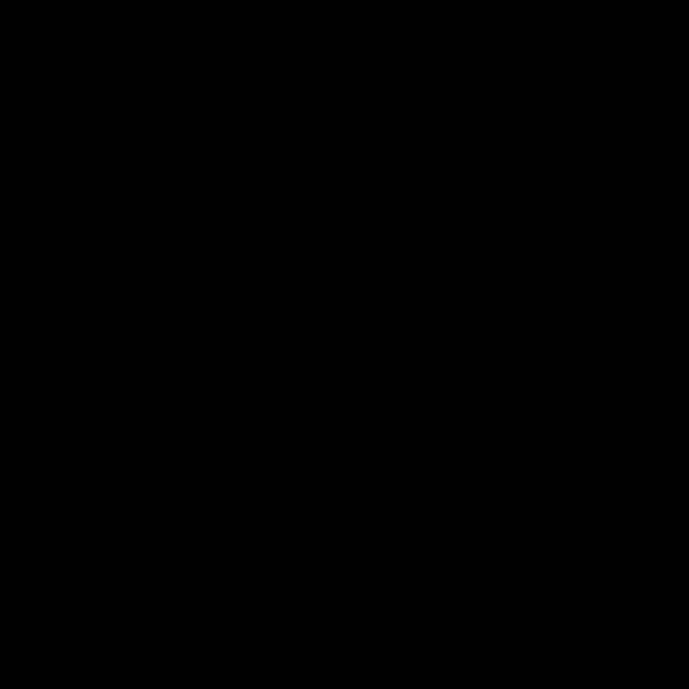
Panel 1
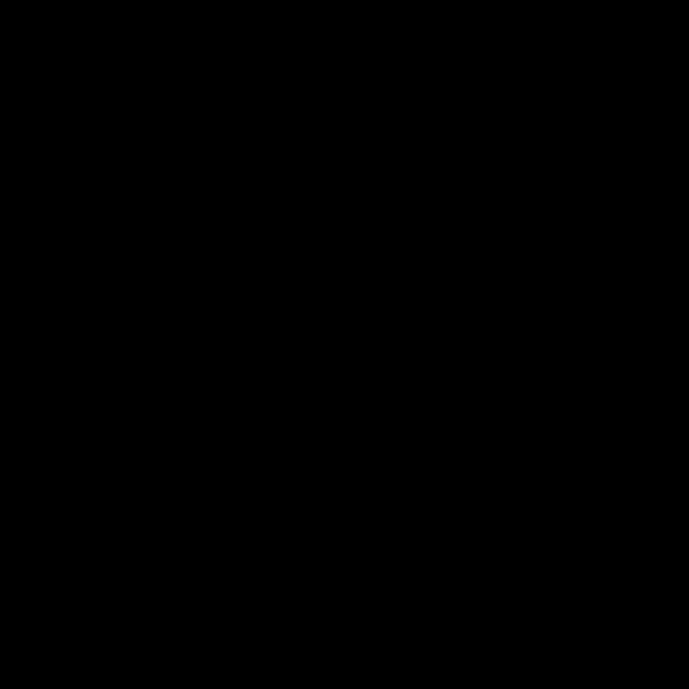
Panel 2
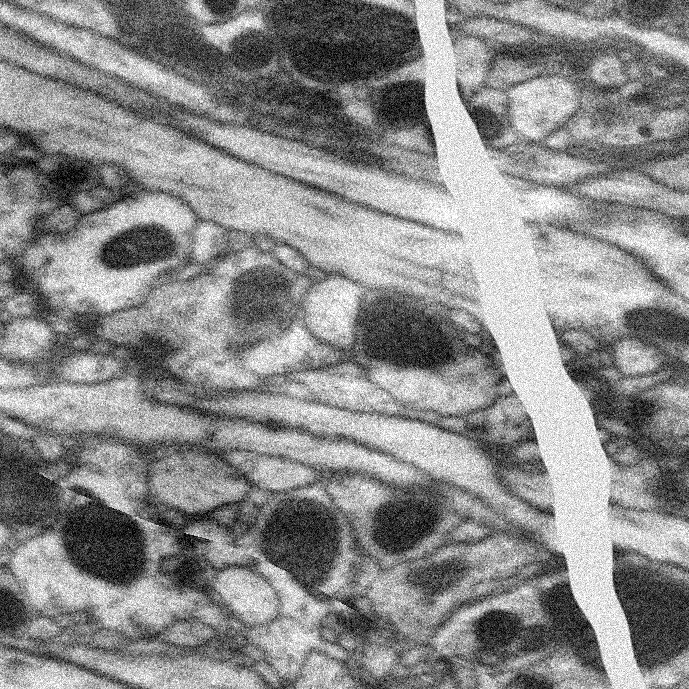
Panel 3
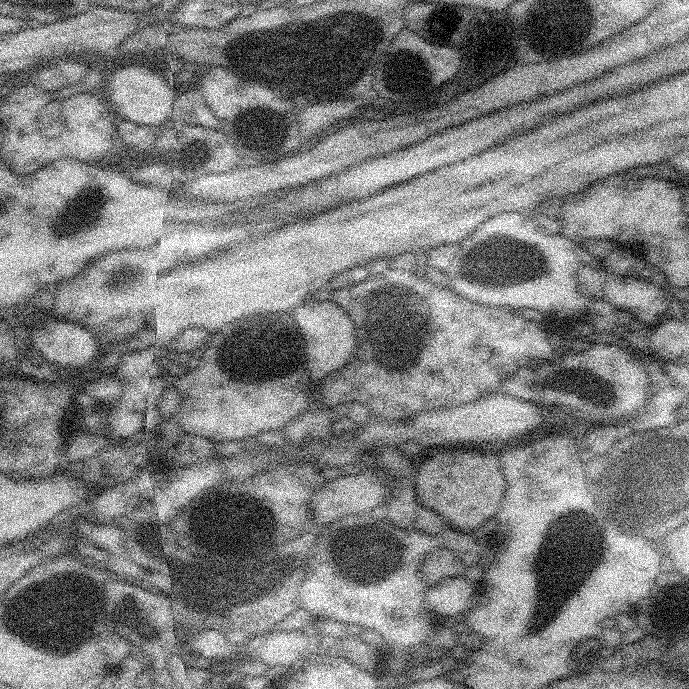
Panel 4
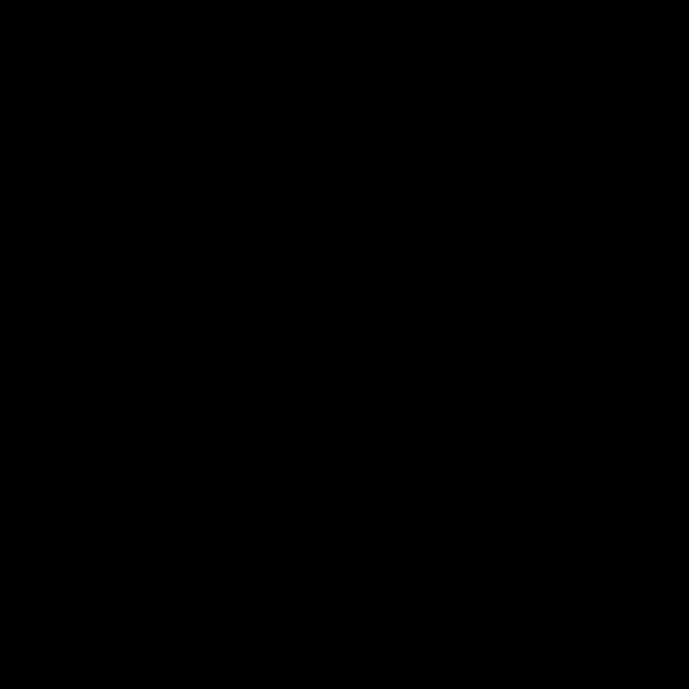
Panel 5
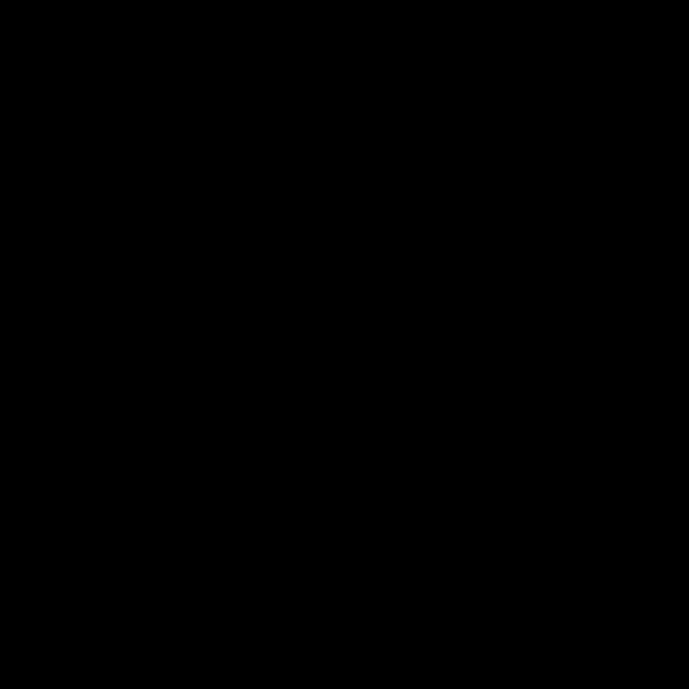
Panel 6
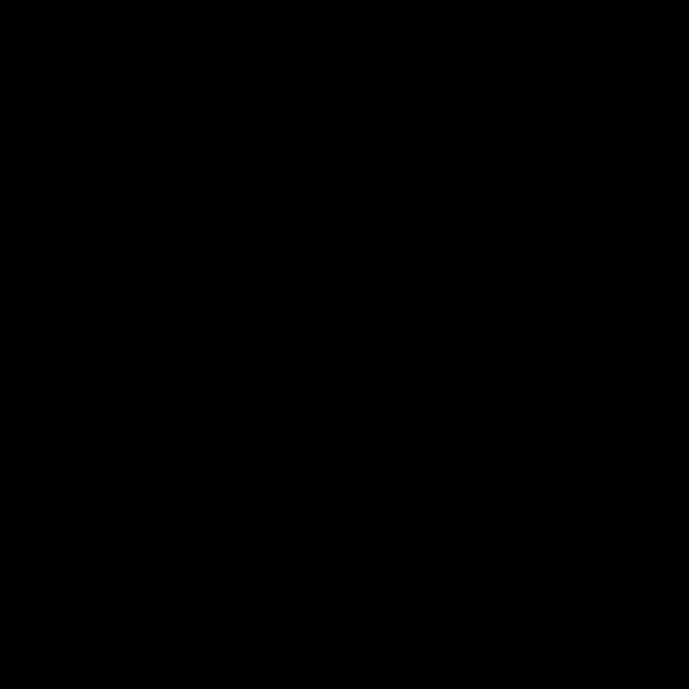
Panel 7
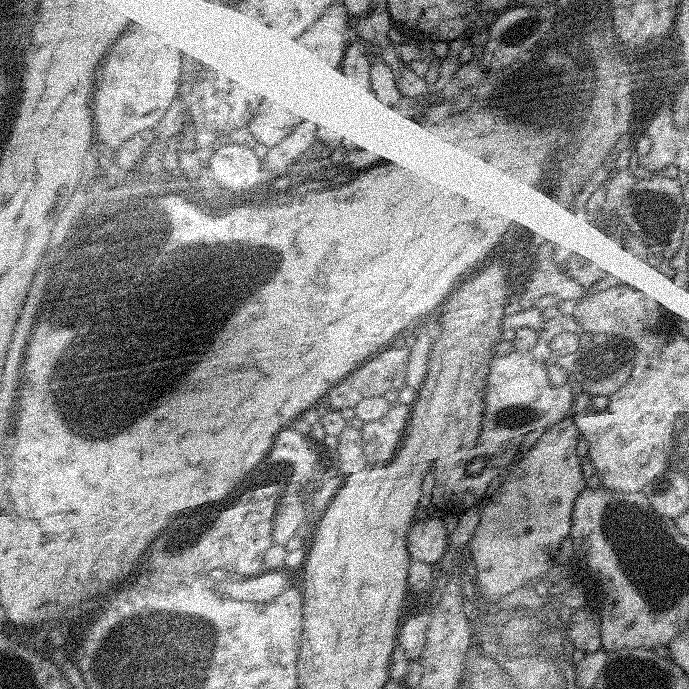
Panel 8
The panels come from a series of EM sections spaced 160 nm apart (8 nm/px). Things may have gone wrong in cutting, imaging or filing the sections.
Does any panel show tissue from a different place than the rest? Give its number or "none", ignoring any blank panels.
8

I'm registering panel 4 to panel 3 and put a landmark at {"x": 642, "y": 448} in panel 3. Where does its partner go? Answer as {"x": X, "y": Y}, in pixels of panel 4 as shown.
{"x": 67, "y": 446}

